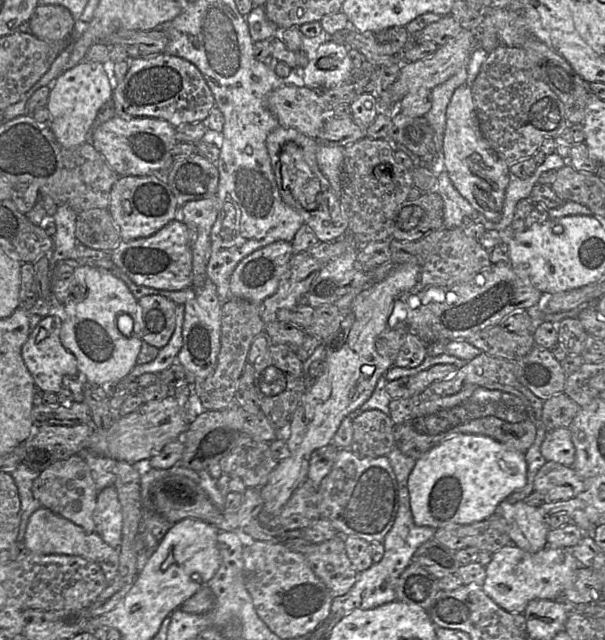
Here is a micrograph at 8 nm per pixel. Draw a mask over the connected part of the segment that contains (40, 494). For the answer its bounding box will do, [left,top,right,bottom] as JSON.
[32,454,98,532]

